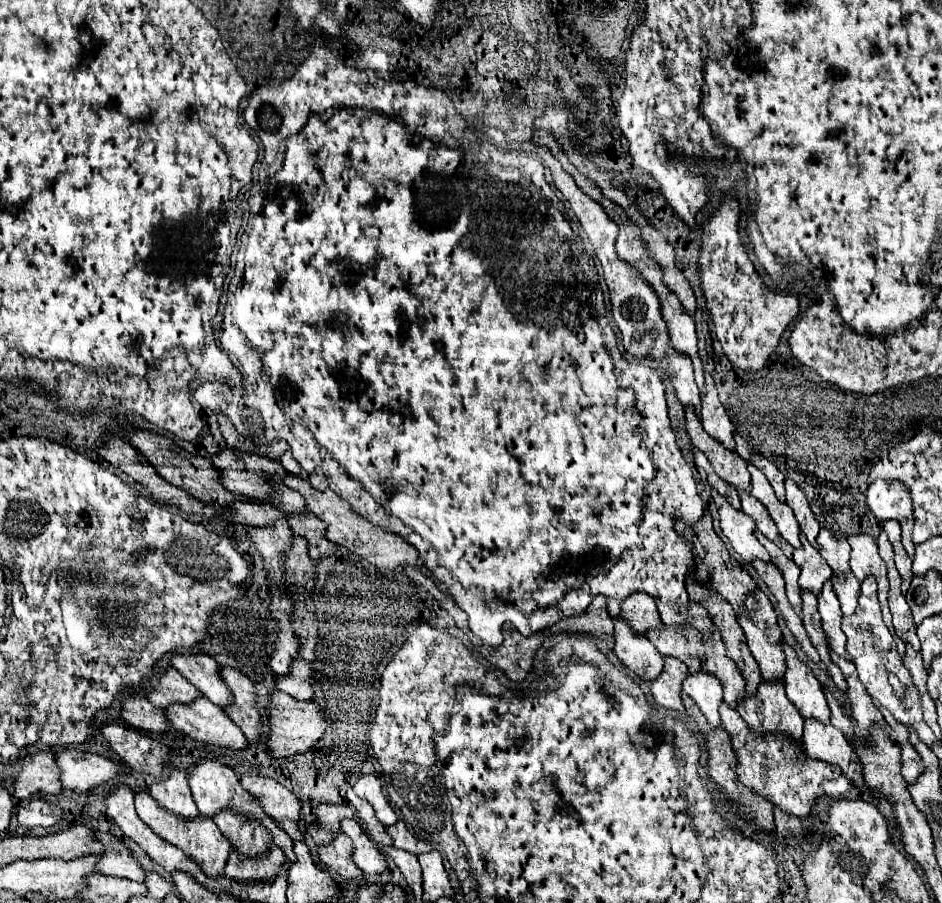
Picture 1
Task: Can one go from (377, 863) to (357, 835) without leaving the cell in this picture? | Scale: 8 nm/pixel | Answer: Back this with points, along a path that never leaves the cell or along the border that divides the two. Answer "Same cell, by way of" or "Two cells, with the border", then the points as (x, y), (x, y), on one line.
Same cell, by way of (366, 853)

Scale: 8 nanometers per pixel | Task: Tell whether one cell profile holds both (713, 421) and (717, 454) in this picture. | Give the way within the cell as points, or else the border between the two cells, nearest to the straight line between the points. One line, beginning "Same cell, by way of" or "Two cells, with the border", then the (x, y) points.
Two cells, with the border (699, 413), (704, 430), (726, 448), (735, 450)

